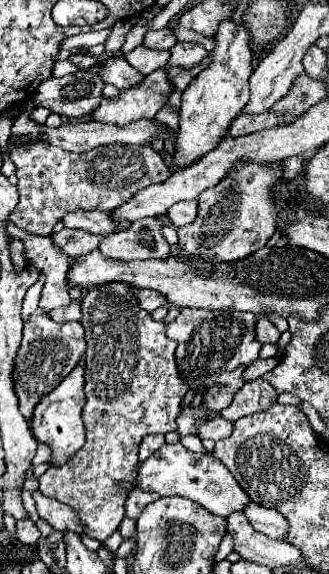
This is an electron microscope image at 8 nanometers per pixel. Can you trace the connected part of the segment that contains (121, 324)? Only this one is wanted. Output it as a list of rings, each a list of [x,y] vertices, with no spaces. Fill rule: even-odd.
[[[107,283],[107,287],[91,289],[81,303],[81,325],[85,329],[87,353],[85,353],[85,395],[87,403],[83,407],[83,423],[87,431],[85,447],[71,457],[63,467],[49,467],[45,475],[39,477],[39,491],[51,499],[57,499],[79,515],[87,523],[87,535],[99,539],[101,543],[113,535],[125,517],[125,499],[137,477],[137,451],[143,435],[147,433],[167,434],[175,431],[175,417],[181,411],[183,395],[189,385],[179,377],[175,363],[175,341],[167,339],[165,325],[151,319],[133,297],[131,287],[125,283]]]

